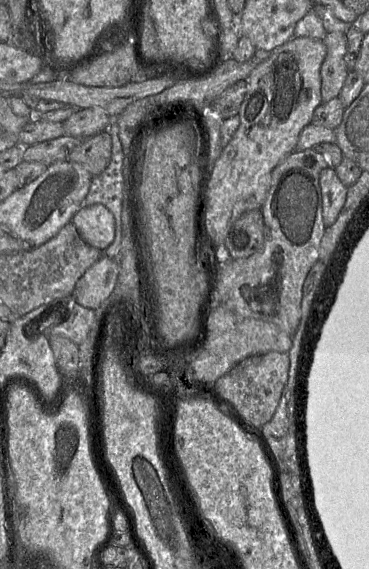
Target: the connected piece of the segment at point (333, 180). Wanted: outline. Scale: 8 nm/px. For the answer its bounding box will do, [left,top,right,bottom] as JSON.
[319,167,347,227]

